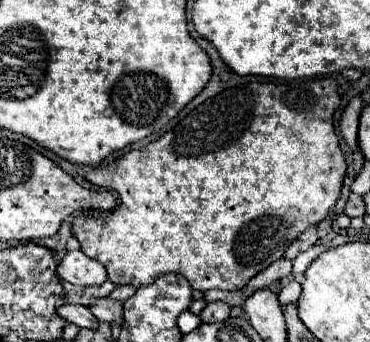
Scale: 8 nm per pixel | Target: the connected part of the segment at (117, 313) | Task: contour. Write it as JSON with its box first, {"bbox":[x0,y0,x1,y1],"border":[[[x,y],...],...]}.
{"bbox":[91,298,123,326],"border":[[[101,298],[101,300],[97,300],[95,306],[91,306],[91,312],[93,312],[101,322],[107,322],[109,326],[113,326],[113,324],[121,326],[121,324],[123,324],[123,304],[117,302],[117,300]]]}

